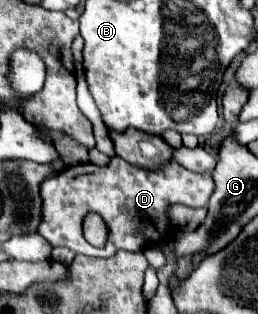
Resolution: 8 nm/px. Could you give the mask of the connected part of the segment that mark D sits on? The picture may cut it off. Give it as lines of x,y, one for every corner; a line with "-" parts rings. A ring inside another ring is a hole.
113,156
107,166
75,164
43,182
43,218
37,232
51,246
67,246
75,254
95,258
111,258
117,250
139,252
169,234
171,224
165,212
171,204
185,204
191,208
207,206
213,190
215,184
211,174
191,172
175,160
167,162
163,170
139,170
139,166
131,166
119,156
-
89,212
97,212
105,220
107,242
103,248
91,246
83,236
83,220

